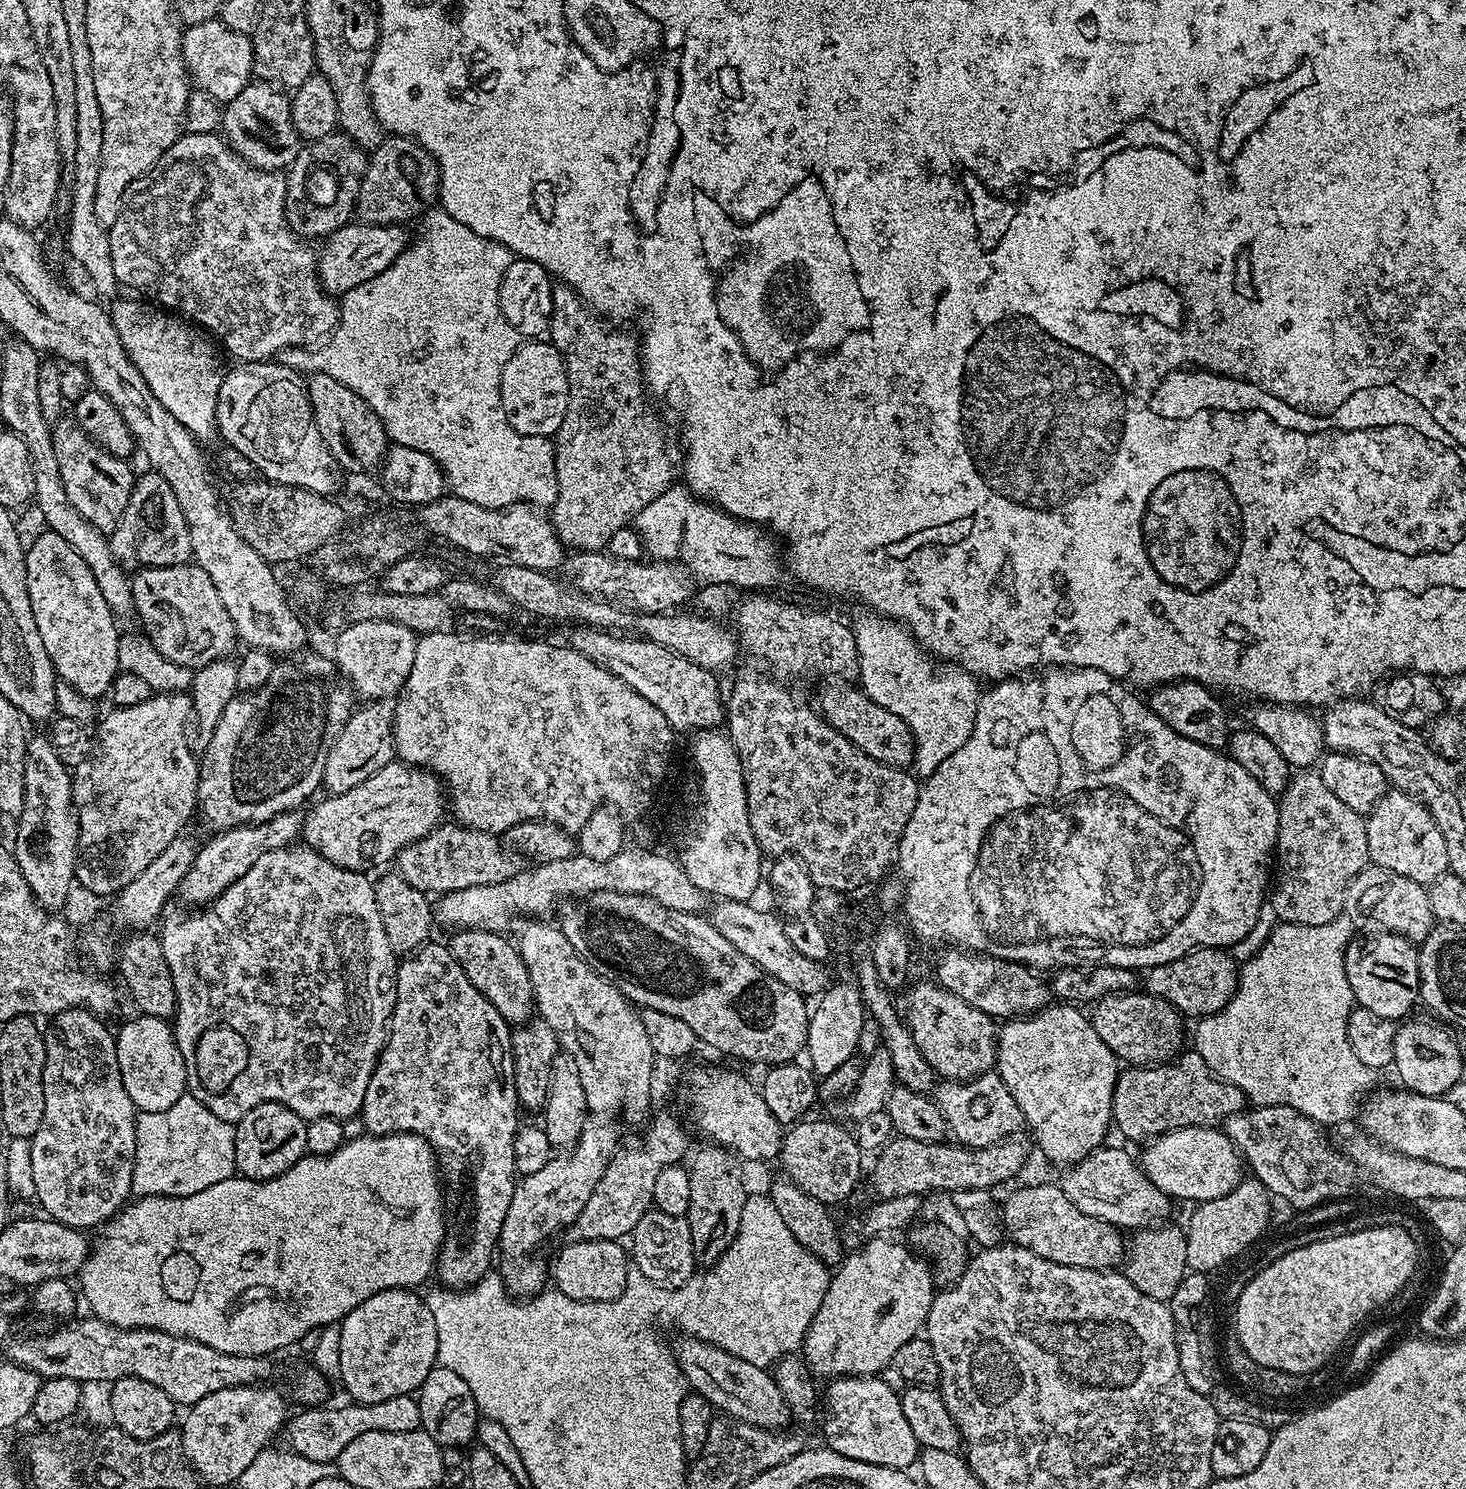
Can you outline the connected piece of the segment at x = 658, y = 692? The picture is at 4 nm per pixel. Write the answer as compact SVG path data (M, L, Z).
M589 626L573 628L571 648L586 654L598 666L610 670L610 674L622 678L622 682L626 682L639 696L657 706L675 731L701 732L715 729L723 723L726 716L724 694L720 692L719 677L713 671L654 641Z

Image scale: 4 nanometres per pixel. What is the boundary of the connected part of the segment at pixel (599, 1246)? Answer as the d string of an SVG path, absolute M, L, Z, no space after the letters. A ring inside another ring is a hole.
M578 1240L563 1248L555 1264L552 1264L552 1280L557 1291L575 1301L610 1301L624 1293L630 1267L627 1251L619 1241Z

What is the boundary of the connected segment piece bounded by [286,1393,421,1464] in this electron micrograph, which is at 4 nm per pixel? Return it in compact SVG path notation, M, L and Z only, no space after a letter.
M408 1393L406 1395L394 1395L393 1398L386 1398L383 1402L372 1404L349 1403L350 1406L340 1406L338 1408L328 1408L329 1406L310 1406L300 1410L300 1414L295 1418L291 1417L286 1424L288 1432L287 1444L291 1451L300 1453L304 1458L314 1462L333 1463L340 1456L342 1450L346 1448L358 1435L368 1433L370 1430L385 1431L386 1433L412 1433L421 1429L421 1408L419 1399Z

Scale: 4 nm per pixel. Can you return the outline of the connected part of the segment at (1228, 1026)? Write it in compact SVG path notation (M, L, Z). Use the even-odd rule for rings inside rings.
M1341 914L1338 918L1334 918L1334 922L1326 922L1326 926L1277 923L1261 949L1248 961L1239 965L1240 981L1236 987L1236 997L1221 1012L1205 1016L1197 1023L1200 1025L1196 1028L1195 1051L1199 1052L1213 1076L1242 1090L1245 1101L1256 1106L1290 1106L1294 1110L1306 1114L1306 1118L1310 1118L1314 1123L1329 1126L1328 1124L1340 1124L1343 1120L1350 1119L1351 1116L1353 1119L1358 1112L1358 1101L1365 1094L1373 1091L1372 1083L1375 1082L1377 1073L1370 1066L1362 1066L1362 1061L1355 1056L1354 1050L1350 1050L1350 1038L1346 1034L1348 1019L1354 1007L1350 982L1346 978L1346 966L1344 965L1344 951L1348 949L1348 943L1354 938L1352 919L1351 915Z

